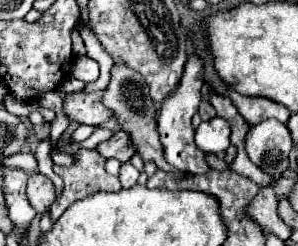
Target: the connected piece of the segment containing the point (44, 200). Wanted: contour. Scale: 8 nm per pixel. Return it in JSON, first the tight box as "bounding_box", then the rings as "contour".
{"bounding_box":[28,173,56,213],"contour":[[[32,173],[28,177],[28,201],[30,205],[38,211],[44,213],[56,199],[54,195],[54,185],[48,177],[44,177],[42,173]]]}

